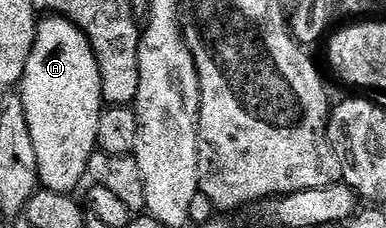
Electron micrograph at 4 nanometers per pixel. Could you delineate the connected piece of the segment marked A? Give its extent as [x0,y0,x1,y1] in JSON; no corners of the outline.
[20,17,104,192]

